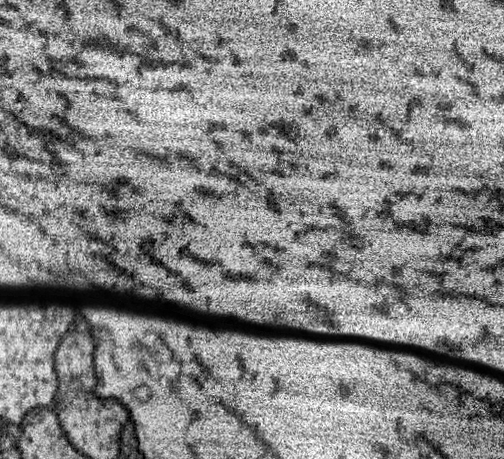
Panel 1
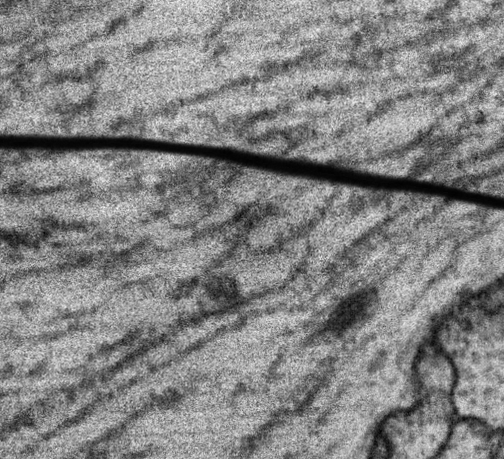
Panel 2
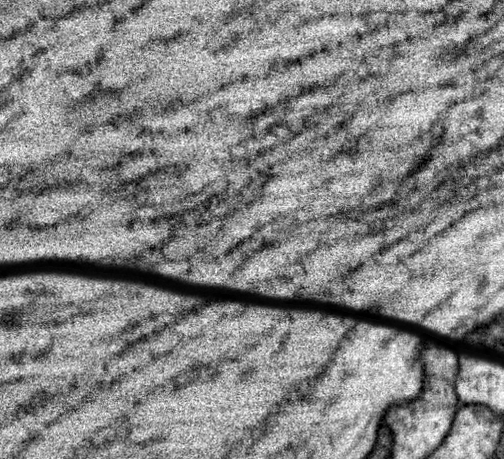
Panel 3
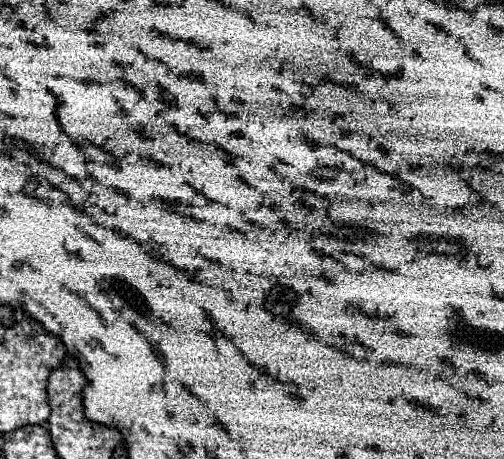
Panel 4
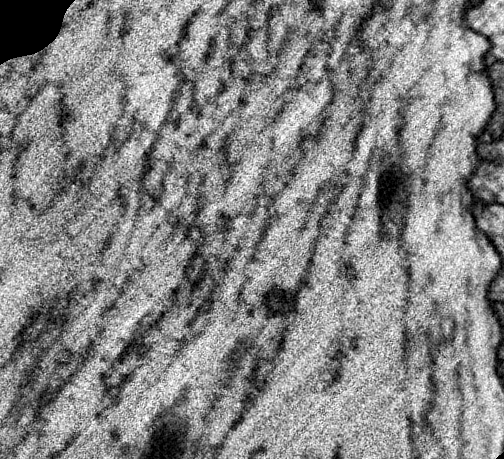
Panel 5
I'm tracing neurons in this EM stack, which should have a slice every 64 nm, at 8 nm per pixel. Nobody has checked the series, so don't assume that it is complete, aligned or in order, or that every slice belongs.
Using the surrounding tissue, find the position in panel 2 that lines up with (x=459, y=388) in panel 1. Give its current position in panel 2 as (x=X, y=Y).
(x=47, y=396)

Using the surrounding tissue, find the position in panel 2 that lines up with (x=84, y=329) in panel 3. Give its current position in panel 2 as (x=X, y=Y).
(x=83, y=342)

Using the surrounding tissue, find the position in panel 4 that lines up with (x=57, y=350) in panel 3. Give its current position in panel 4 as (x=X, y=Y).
(x=449, y=373)

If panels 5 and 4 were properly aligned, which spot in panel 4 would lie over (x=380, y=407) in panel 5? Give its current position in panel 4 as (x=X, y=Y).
(x=274, y=447)

